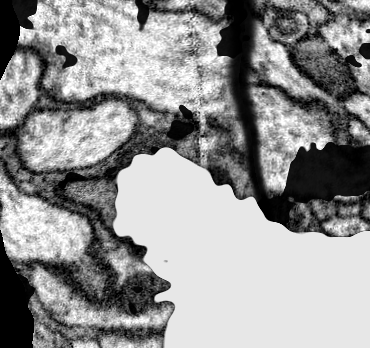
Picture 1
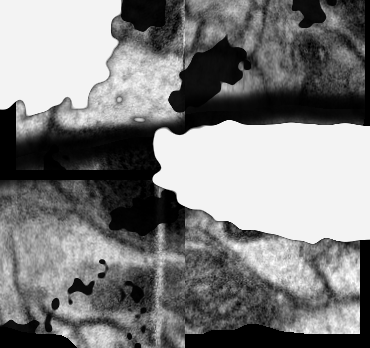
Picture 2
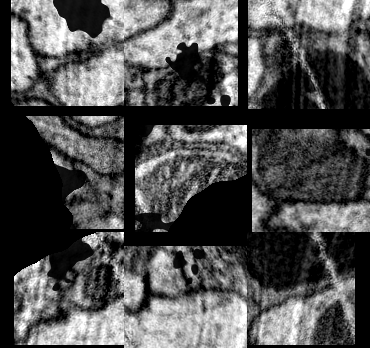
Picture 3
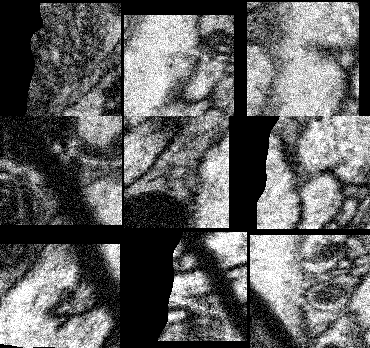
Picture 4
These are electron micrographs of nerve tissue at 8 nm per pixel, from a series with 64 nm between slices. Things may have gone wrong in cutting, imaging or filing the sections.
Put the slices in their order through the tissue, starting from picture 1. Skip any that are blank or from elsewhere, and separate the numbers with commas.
1, 2, 3, 4

